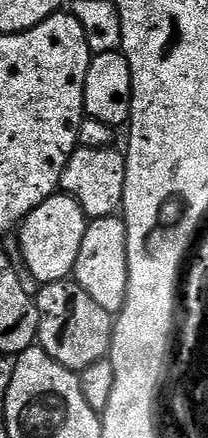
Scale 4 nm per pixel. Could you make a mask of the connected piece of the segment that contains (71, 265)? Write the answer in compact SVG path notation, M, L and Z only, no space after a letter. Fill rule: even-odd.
M66 194L49 197L26 216L18 229L17 239L23 254L22 265L36 280L36 285L66 280L74 273L77 254L81 254L81 238L85 238L88 223L89 218L79 203Z

